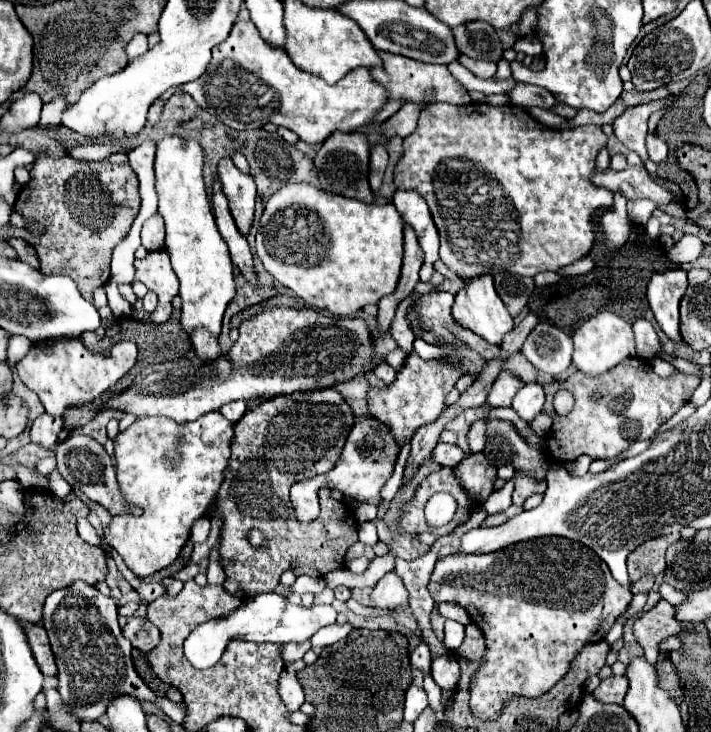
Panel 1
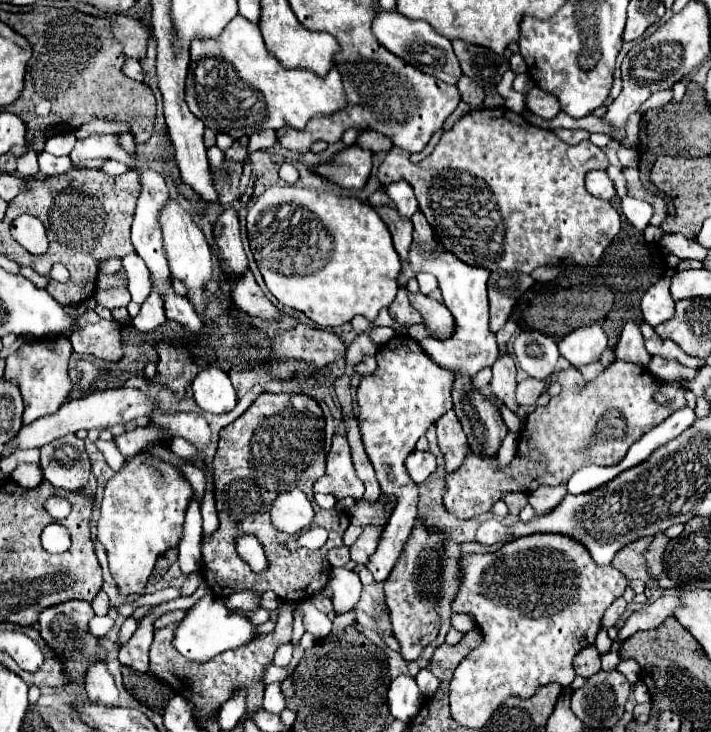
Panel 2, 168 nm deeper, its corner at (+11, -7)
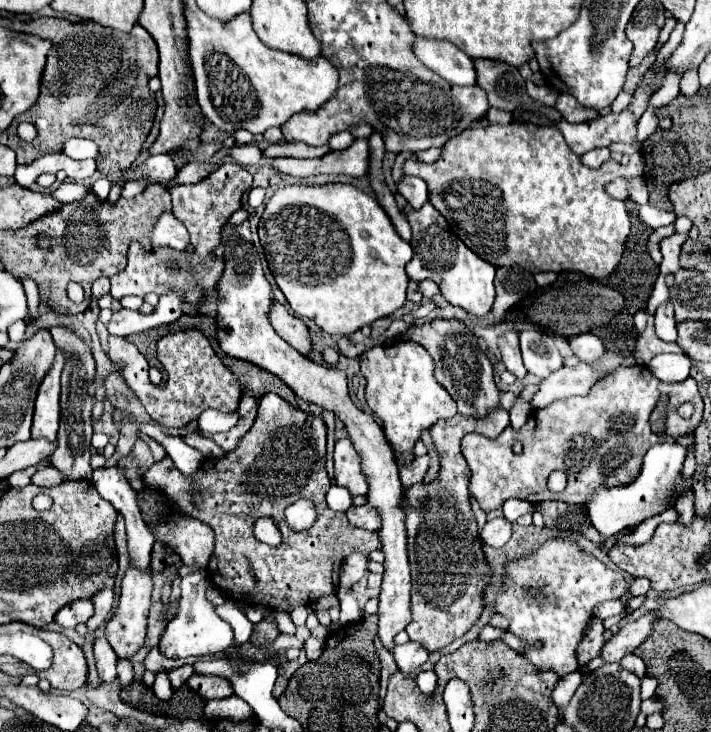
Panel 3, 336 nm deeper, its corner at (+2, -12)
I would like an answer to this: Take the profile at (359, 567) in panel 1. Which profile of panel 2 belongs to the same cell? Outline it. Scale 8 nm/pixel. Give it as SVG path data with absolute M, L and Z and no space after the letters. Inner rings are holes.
M334 567L330 573L330 589L332 589L334 613L342 615L354 609L354 605L358 603L362 583L354 571L346 567Z

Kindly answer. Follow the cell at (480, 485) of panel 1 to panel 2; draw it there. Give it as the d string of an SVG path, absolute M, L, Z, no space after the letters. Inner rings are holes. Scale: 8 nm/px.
M628 361L612 363L592 381L584 381L580 371L570 367L560 373L560 383L562 391L548 405L538 405L526 417L526 429L520 433L516 457L504 469L498 467L496 455L480 457L468 451L464 463L446 475L448 489L444 493L444 505L450 513L460 519L472 519L488 513L506 493L532 493L540 485L566 485L580 467L620 463L634 441L674 411L686 407L684 389L678 383L658 381L644 367ZM658 391L670 395L674 399L672 405L658 405L654 401L654 393Z

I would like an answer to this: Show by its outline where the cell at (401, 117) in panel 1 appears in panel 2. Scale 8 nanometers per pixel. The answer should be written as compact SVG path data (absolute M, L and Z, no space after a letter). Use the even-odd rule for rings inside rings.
M362 131L362 133L358 133L356 143L358 143L360 147L370 149L372 153L378 153L378 151L390 151L390 149L392 149L390 139L384 137L384 135L380 135L380 133L374 133L374 131Z

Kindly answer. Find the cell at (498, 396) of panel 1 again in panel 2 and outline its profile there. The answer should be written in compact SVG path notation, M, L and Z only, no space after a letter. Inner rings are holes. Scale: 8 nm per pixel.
M502 353L498 357L498 361L492 365L492 373L494 379L490 383L492 393L496 399L500 399L508 409L516 411L518 403L516 403L516 365L510 353Z

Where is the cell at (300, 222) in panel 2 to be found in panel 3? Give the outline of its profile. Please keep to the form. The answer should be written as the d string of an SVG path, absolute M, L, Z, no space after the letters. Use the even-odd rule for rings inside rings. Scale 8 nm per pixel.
M293 184L279 188L265 204L265 212L259 222L259 240L265 250L269 270L291 310L299 316L311 318L327 334L349 336L365 324L393 316L405 304L405 290L409 282L405 266L413 258L413 250L399 238L389 216L383 208L379 208L379 202L351 184Z

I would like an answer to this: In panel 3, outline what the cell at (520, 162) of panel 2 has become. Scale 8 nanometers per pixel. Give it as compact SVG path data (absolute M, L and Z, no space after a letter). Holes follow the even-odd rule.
M529 122L489 124L485 128L465 130L445 144L437 162L425 164L405 160L403 164L405 176L419 176L427 182L429 202L445 216L463 244L495 268L517 264L533 274L583 272L589 278L607 278L615 270L631 230L625 204L611 198L603 186L615 178L641 176L643 170L645 164L641 154L633 154L633 160L627 166L607 160L599 168L587 168L567 146L559 130Z

